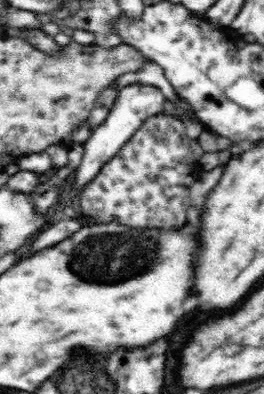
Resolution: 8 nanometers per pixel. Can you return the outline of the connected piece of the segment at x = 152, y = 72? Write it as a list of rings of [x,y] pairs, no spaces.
[[[149,60],[144,62],[143,68],[136,70],[136,72],[127,72],[126,75],[120,76],[114,84],[118,85],[120,88],[130,86],[130,84],[155,86],[162,91],[164,97],[166,97],[166,101],[174,103],[174,107],[177,107],[177,103],[180,101],[172,85],[170,85],[170,82],[168,82],[166,76],[164,76],[162,67]]]

